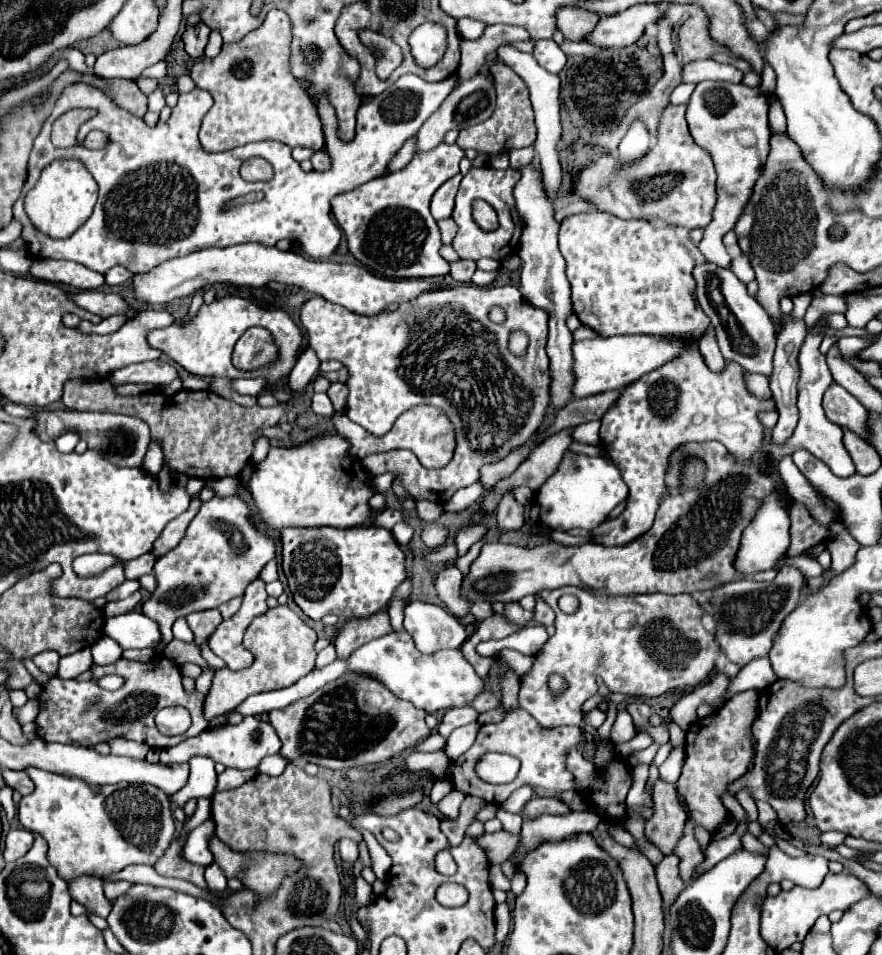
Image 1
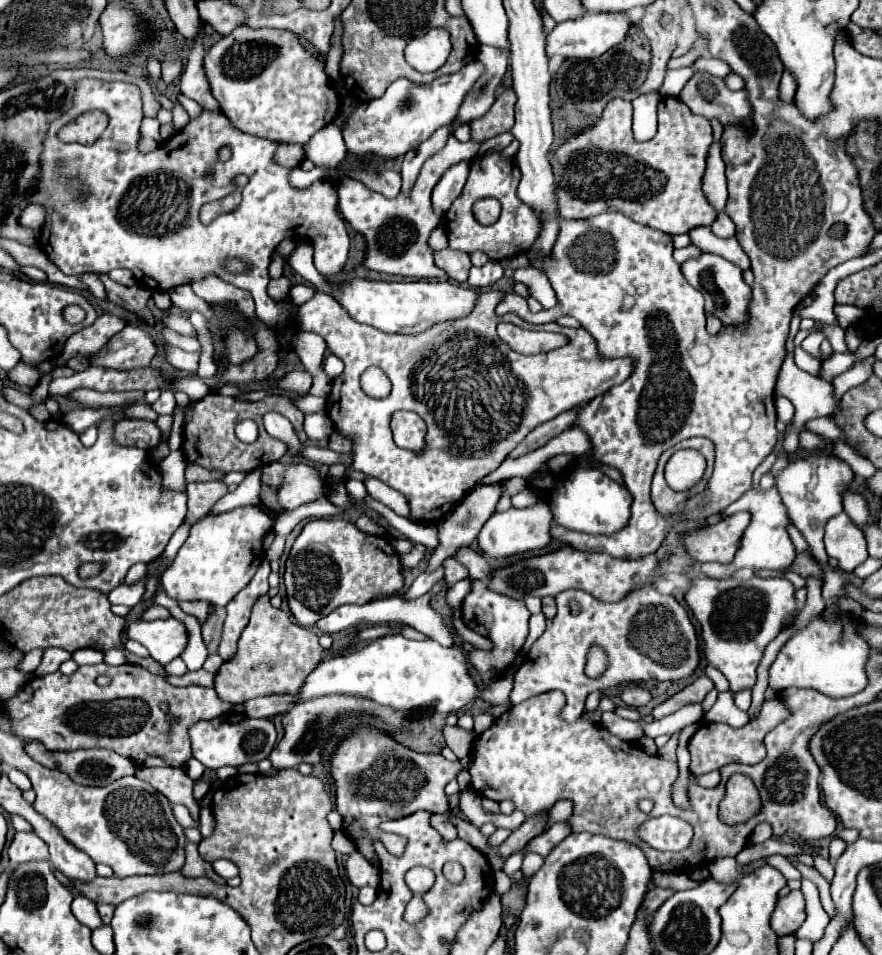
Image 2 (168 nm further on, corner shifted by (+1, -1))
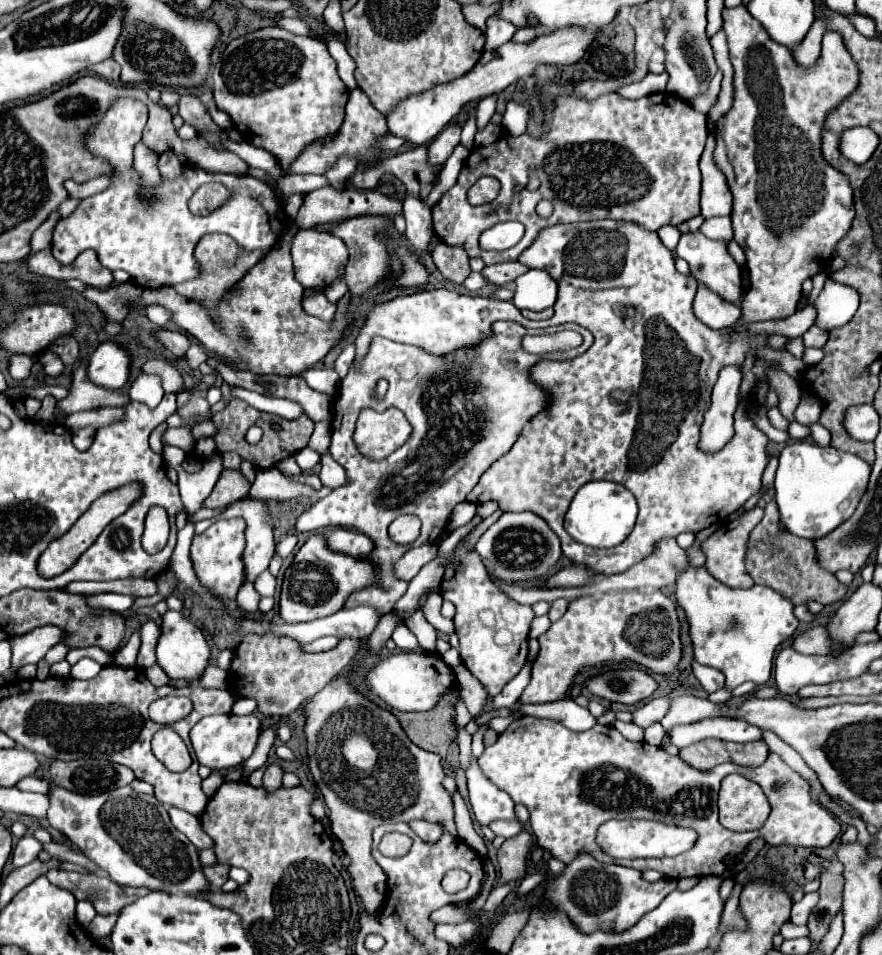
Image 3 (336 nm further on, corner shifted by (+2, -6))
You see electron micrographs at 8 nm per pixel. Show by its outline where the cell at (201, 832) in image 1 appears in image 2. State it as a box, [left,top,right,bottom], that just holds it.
[198,808,214,838]

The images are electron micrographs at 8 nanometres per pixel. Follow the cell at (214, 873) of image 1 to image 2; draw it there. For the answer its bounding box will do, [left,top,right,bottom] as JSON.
[212,860,238,880]

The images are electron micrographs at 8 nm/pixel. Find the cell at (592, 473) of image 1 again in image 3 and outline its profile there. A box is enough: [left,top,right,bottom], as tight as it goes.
[565,481,637,549]

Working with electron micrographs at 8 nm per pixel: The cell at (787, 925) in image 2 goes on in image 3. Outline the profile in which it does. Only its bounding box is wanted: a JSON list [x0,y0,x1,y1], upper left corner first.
[791,893,819,925]

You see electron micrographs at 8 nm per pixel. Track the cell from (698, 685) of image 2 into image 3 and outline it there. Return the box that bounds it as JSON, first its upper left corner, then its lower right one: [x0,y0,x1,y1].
[633,689,708,729]

